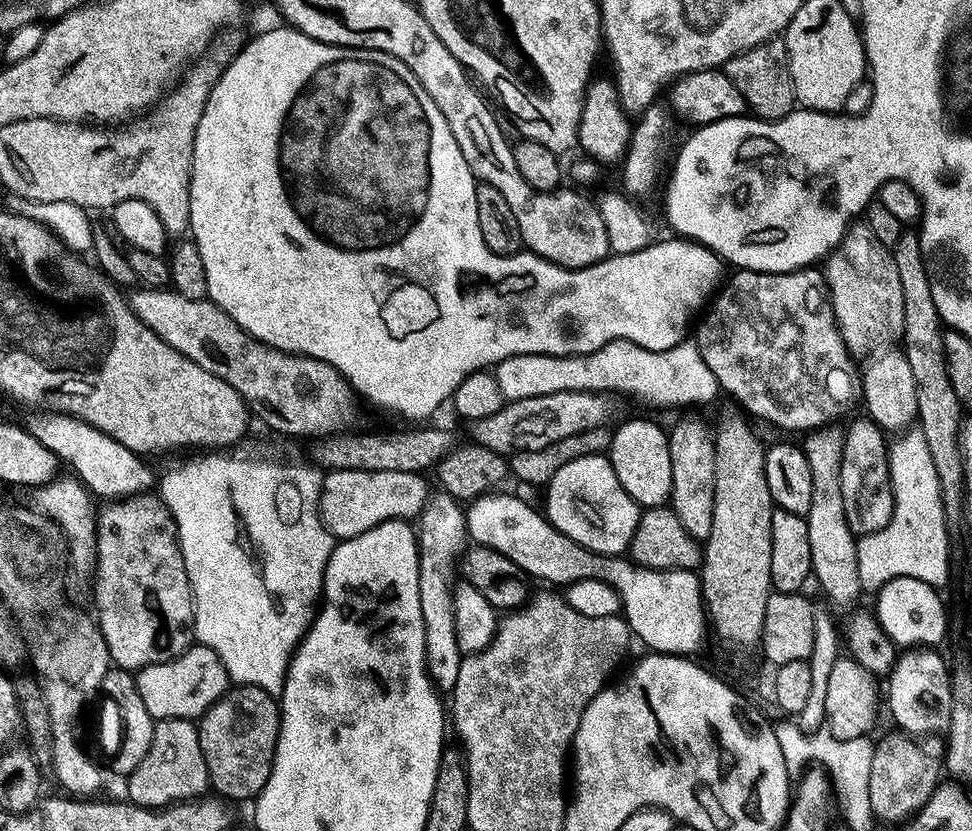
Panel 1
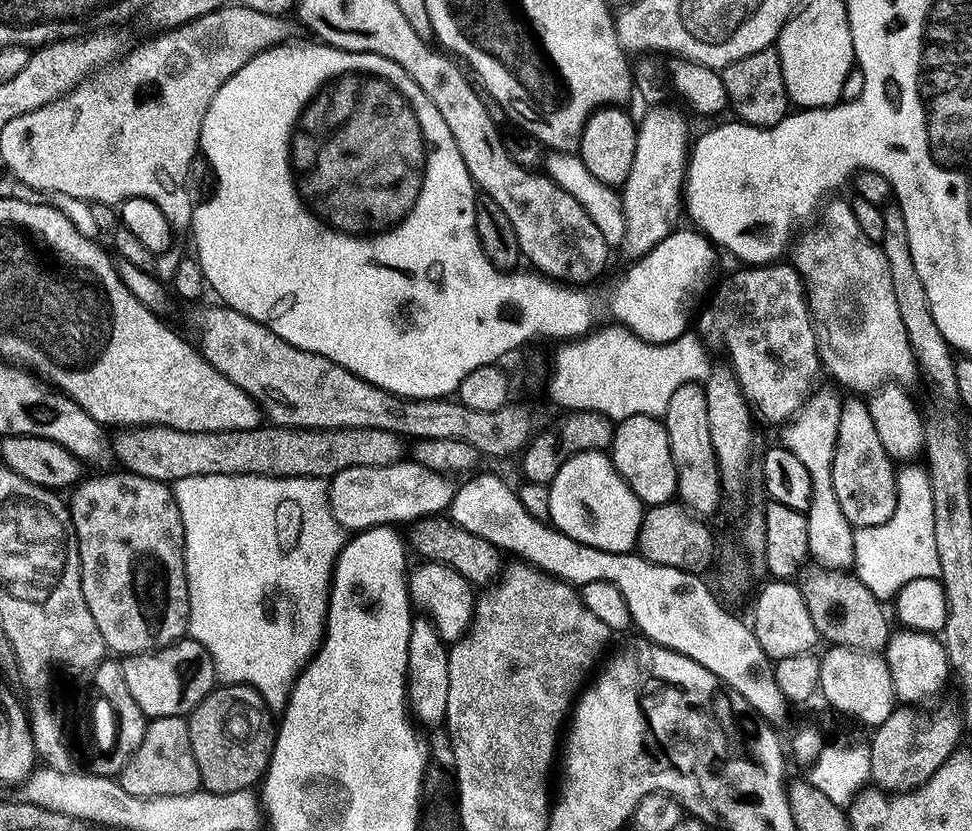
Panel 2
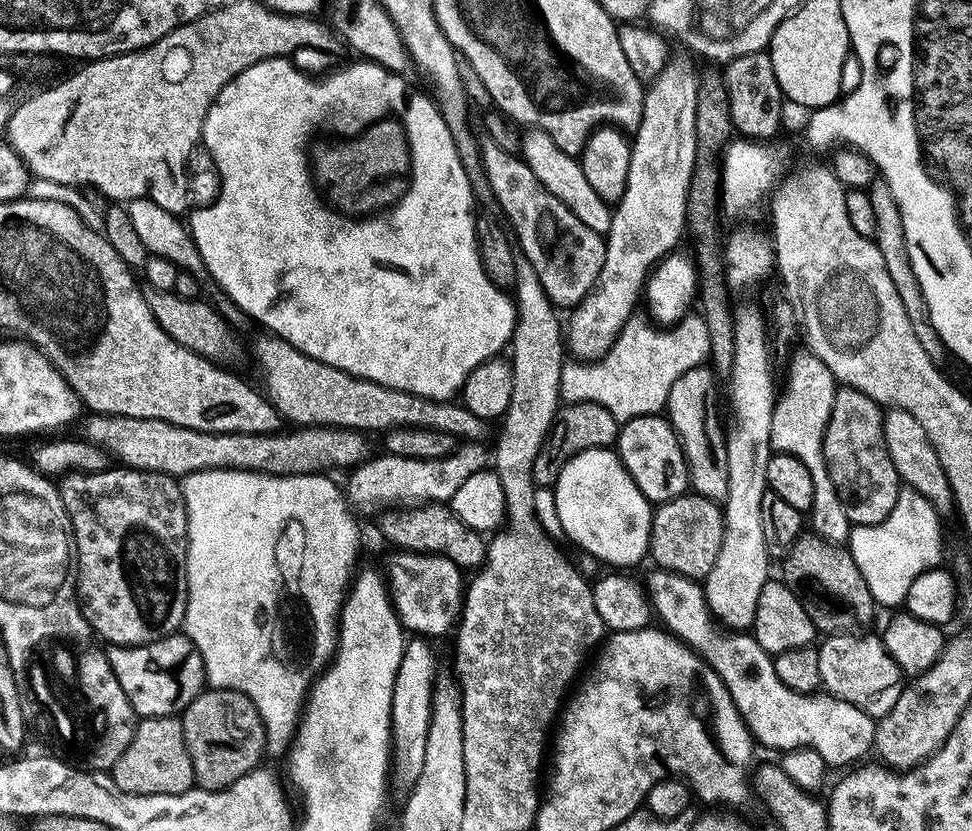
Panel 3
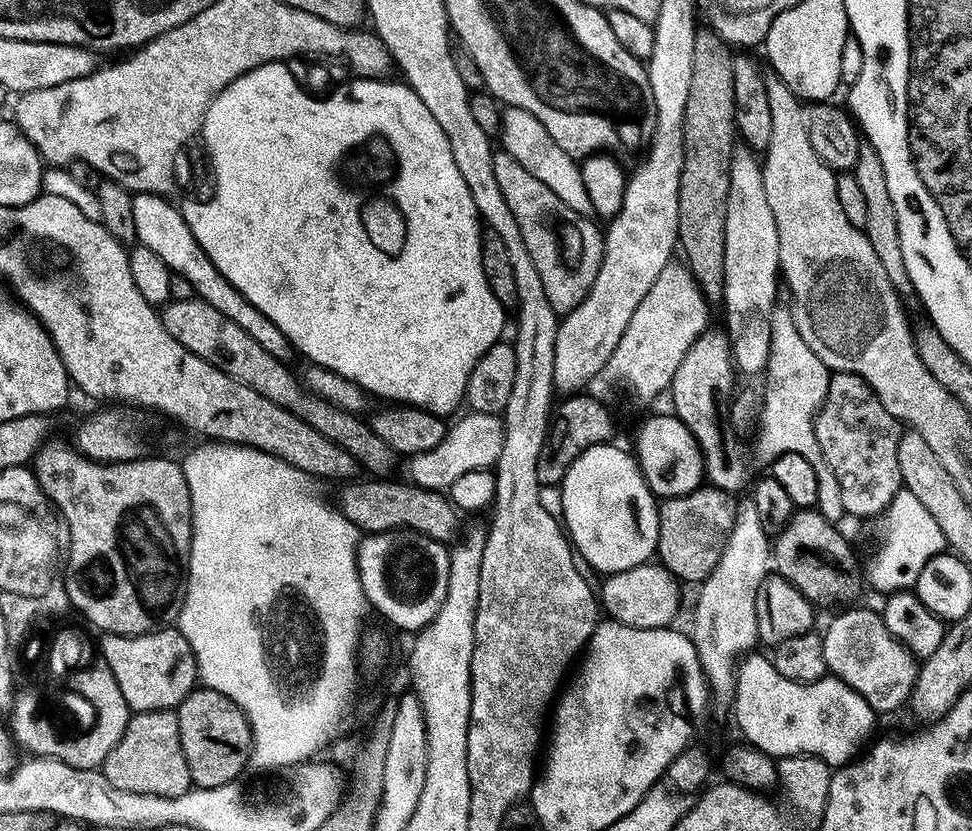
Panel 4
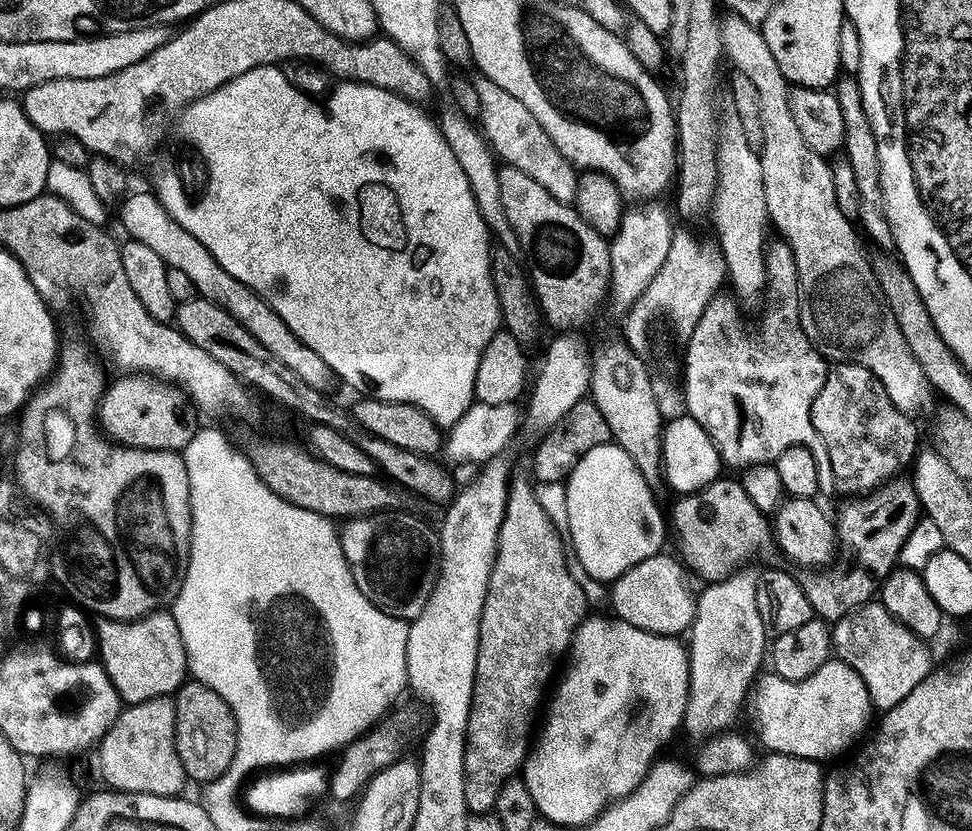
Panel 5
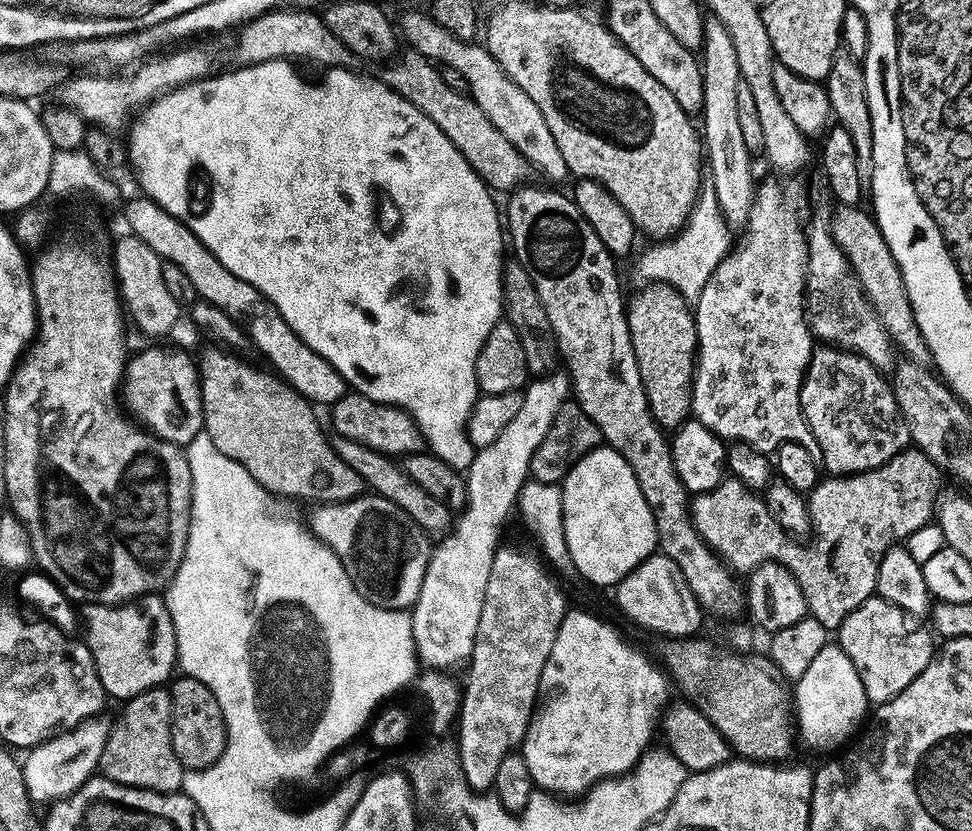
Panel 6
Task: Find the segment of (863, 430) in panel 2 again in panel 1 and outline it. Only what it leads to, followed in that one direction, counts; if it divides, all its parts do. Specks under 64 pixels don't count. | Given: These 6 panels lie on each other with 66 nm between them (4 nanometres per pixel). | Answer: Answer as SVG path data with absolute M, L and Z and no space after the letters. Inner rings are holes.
M867 418L854 421L845 432L842 432L842 437L844 445L840 466L840 493L847 525L855 536L876 533L889 524L894 510L892 484L888 480L889 441L886 439L884 429Z

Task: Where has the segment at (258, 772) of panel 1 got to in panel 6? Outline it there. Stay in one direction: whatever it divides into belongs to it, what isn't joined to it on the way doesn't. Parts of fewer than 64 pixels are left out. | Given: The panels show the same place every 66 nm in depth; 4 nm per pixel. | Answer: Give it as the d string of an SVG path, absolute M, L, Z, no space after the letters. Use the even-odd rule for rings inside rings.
M177 675L171 681L170 691L170 742L174 742L178 762L185 770L210 767L226 747L224 708L218 706L218 698L214 698L210 686L193 676Z

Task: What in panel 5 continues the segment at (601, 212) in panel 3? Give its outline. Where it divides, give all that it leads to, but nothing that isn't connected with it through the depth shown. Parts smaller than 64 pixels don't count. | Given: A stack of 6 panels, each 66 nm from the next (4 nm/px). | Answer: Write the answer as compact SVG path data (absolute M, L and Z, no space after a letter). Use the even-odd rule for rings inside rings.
M480 78L475 81L478 98L481 102L479 125L495 155L509 168L522 170L534 182L542 186L554 198L558 198L564 204L572 204L576 199L576 178L578 169L564 157L562 150L554 146L550 134L542 130L538 118L510 94L510 90L502 90L493 80Z

